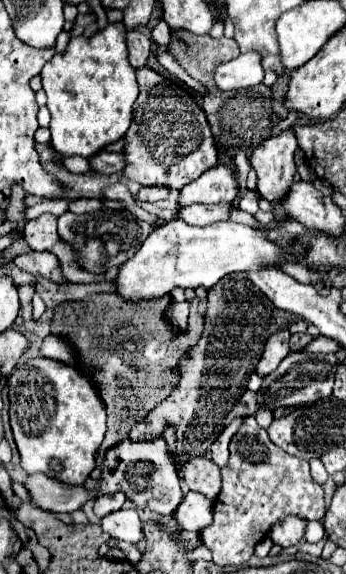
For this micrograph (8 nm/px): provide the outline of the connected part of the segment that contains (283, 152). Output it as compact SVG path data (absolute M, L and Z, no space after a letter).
M285 129L279 135L267 137L255 147L251 155L251 167L259 177L259 195L269 197L269 201L277 201L277 197L289 189L295 175L293 155L297 147L299 145L293 129Z

